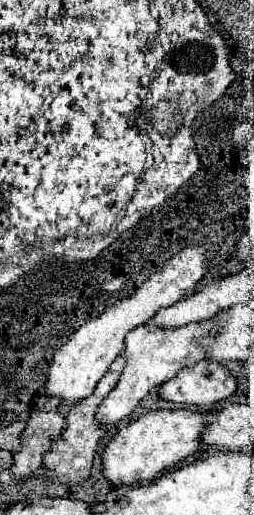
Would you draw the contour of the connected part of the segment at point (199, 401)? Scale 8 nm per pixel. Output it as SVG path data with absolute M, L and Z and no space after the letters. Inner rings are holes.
M197 363L179 371L173 379L159 385L157 393L165 401L173 401L187 407L201 407L225 397L231 397L237 389L237 383L229 369L217 363Z

